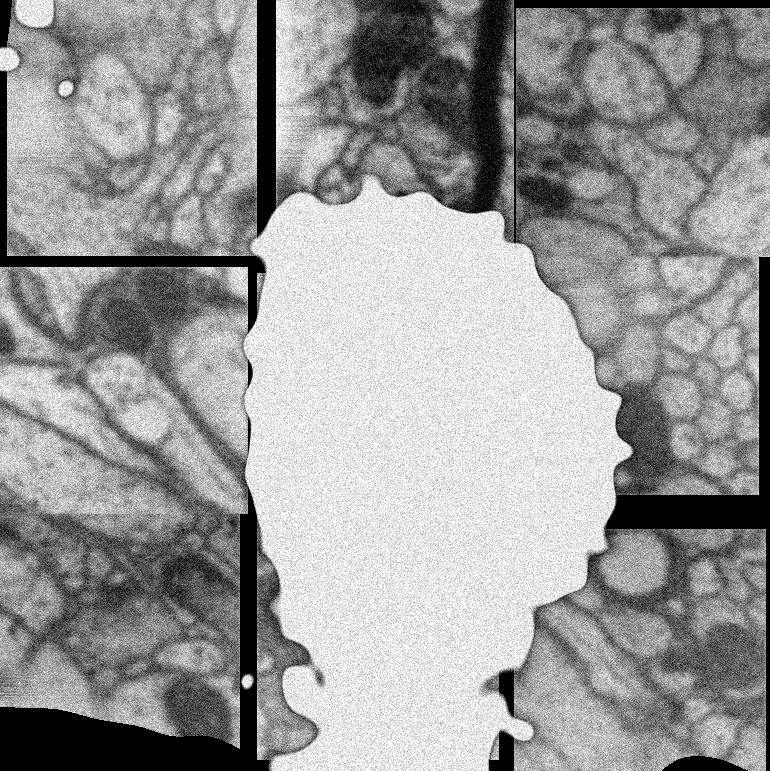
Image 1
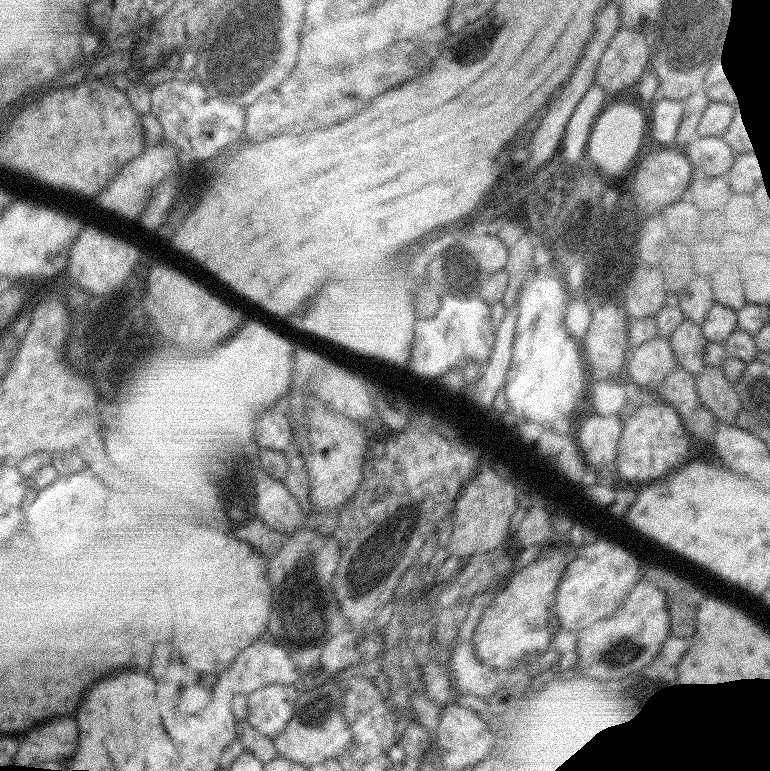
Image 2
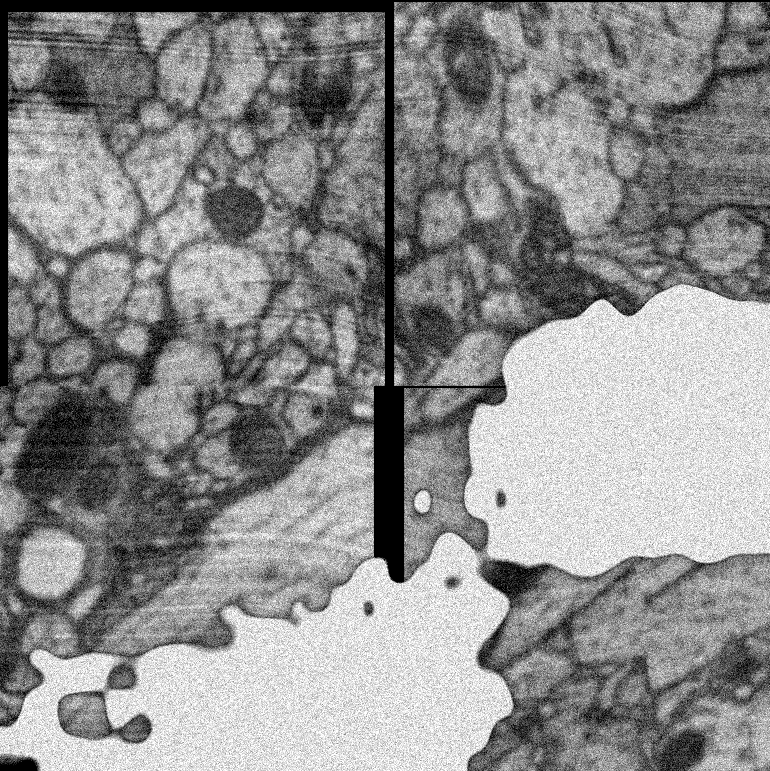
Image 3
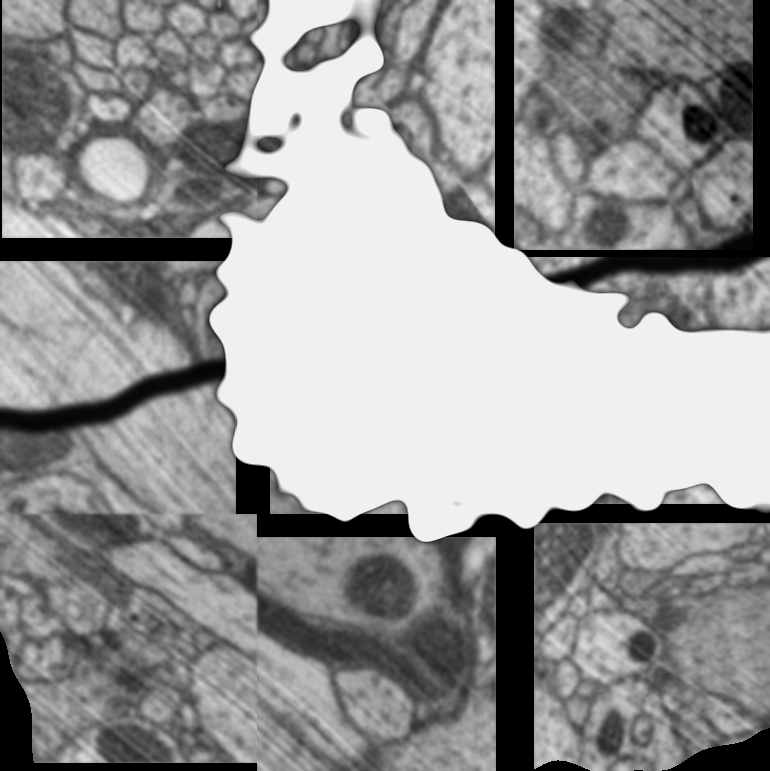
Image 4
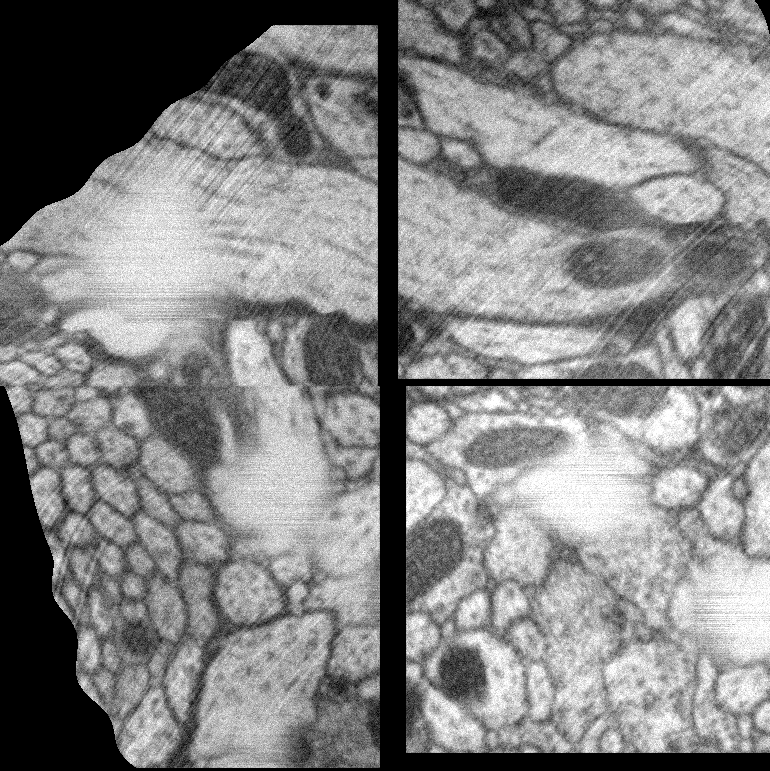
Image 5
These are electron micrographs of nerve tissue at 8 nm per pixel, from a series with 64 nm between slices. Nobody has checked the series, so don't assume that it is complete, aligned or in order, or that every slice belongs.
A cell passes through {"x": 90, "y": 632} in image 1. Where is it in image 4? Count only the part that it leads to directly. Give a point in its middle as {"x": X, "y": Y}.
{"x": 49, "y": 712}

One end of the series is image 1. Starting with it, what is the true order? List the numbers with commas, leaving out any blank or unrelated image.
1, 2, 3, 4, 5

